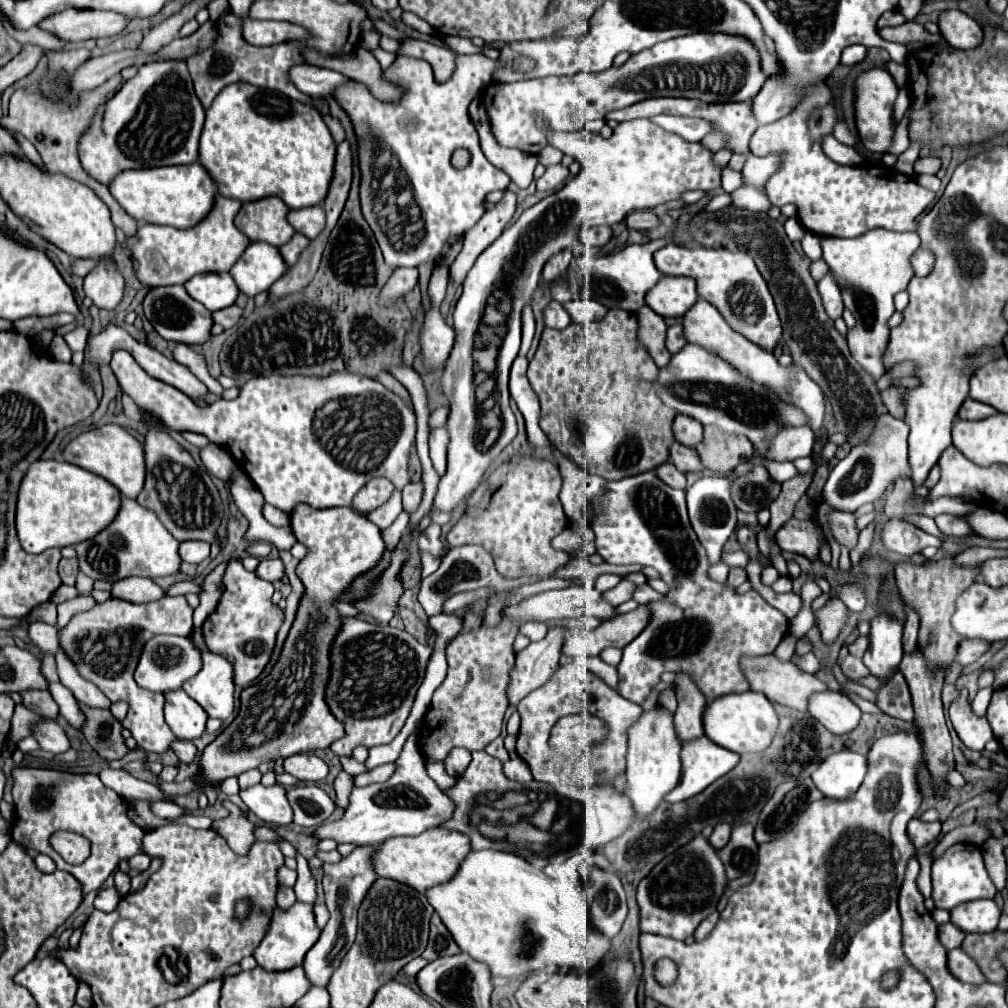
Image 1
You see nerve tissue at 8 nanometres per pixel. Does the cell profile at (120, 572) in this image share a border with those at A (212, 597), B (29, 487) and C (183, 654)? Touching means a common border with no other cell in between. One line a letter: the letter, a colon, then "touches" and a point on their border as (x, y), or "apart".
A: apart
B: touches (105, 526)
C: apart

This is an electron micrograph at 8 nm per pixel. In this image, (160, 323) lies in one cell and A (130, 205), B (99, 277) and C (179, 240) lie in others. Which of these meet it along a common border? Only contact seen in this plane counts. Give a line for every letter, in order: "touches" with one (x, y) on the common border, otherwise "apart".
A: apart
B: apart
C: touches (165, 285)

